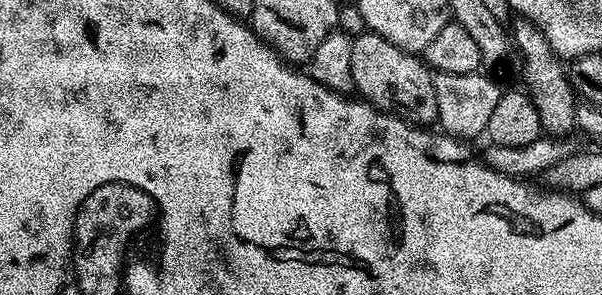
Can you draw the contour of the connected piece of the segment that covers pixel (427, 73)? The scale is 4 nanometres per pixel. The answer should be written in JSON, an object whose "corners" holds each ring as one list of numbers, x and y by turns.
{"corners":[[365,30,361,36,352,37,350,74,353,89,358,93,359,99,368,101,380,111,391,112,393,116,401,116,404,120,410,120,421,126,432,126,437,123,438,94,434,90,432,81,434,72,419,55,394,46,394,42,386,42,386,38,382,38,376,32]]}

